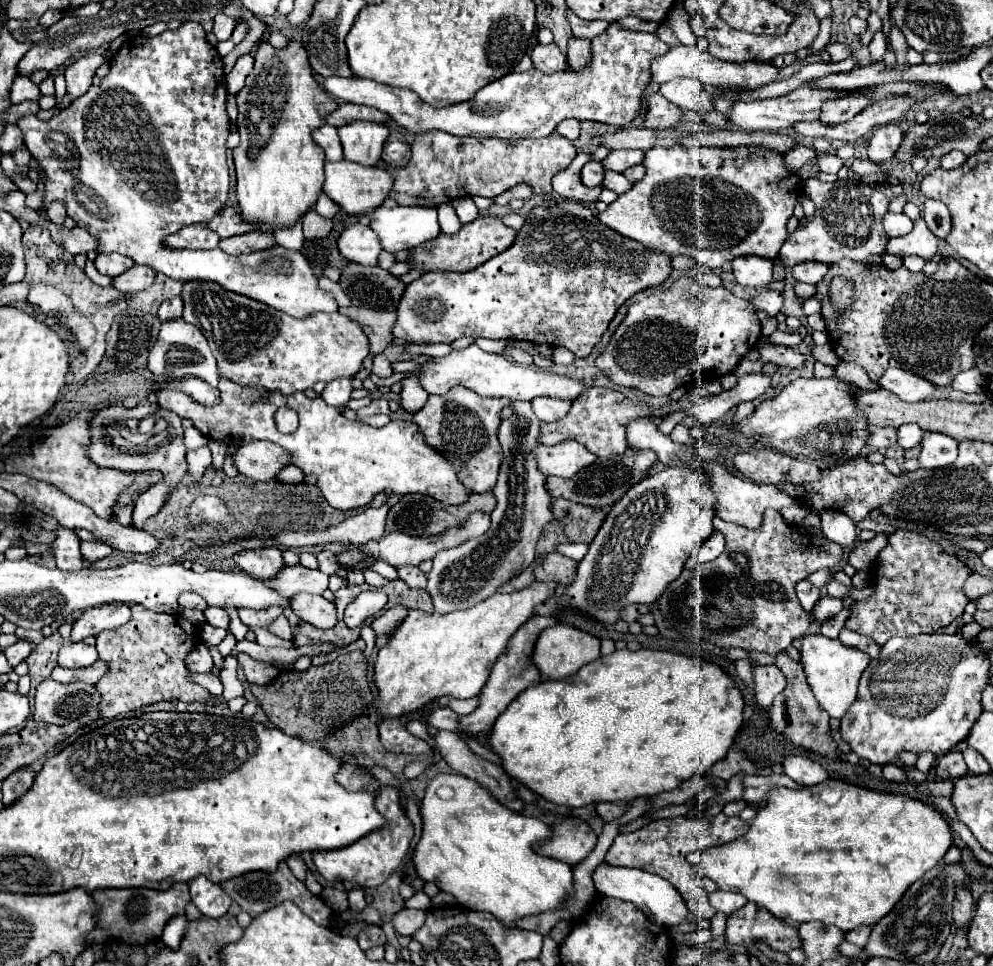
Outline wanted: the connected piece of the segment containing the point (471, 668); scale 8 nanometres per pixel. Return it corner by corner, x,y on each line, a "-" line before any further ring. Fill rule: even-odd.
530,583
512,593
494,593
470,609
450,613
424,613
410,609
398,631
380,649
374,663
374,681
380,689
378,711
384,717
404,715
422,709
428,701
442,695
456,699
476,697
490,677
498,655
508,649
510,637
536,615
536,605
546,603
558,583

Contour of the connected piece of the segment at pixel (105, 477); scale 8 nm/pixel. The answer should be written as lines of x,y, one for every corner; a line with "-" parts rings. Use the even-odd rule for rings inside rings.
68,419
62,425
58,425
56,429
46,431
44,441
36,445
36,449
26,455
12,455
6,459
6,471
8,473
24,473
28,477
34,477
38,481
50,483
54,487
58,487
62,493
66,493
68,497
88,505
98,517
102,519
110,519
112,515
112,507
118,501
118,495
122,493
122,489
126,485
132,483
132,473
120,473
116,469
102,469
98,465
94,465
88,457
88,443
90,443
90,431
88,431
88,421
84,419

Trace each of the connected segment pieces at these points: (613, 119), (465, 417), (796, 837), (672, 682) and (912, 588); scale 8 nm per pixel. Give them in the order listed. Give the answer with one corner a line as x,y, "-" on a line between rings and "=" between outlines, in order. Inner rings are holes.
612,23
608,31
604,31
600,37
592,41
592,59
590,65
584,71
558,71
558,73
542,73
536,69
530,69
526,73
510,73
504,79
498,79
494,83
488,83
482,87
468,103
458,103
456,107
428,107
426,103
420,103
412,91
396,91
396,87
388,87
384,83
376,83
372,79
362,79
362,77
326,77
324,79
324,89
334,95
338,101
348,101
348,103
358,103
358,105
368,105
376,107
384,113
388,113
400,127
412,131
412,133
424,133
432,129
448,131
450,135
470,135
470,137
500,137
500,139
540,139
548,137
554,133
556,125
562,119
574,117
574,119
588,119
588,121
600,121
600,123
610,123
610,125
626,125
630,123
640,109
642,103
642,93
644,87
650,83
650,61
654,55
662,55
668,51
668,45
662,43
654,33
636,33
636,31
626,31
618,27
618,23
=
454,387
452,393
448,395
430,395
428,403
412,413
412,421
420,427
420,431
424,433
424,441
434,447
456,471
458,479
464,483
466,489
470,489
472,493
486,493
496,485
496,475
498,475
498,467
500,467
500,459
502,459
502,451
500,451
500,443
496,439
498,427
500,427
500,411
508,405
508,401
498,401
498,399
482,399
476,397
476,401
466,397
466,389
462,387
=
848,785
836,805
826,805
818,795
822,787
774,787
756,807
756,815
742,837
720,847
690,853
688,863
700,867
702,875
712,879
718,889
742,893
748,901
784,921
820,921
824,925
836,925
844,933
864,923
874,925
950,849
952,837
948,823
938,811
916,799
878,793
858,785
=
640,649
640,651
614,651
608,657
600,657
588,665
584,665
576,675
564,681
542,681
538,685
528,687
522,691
510,707
496,719
492,735
490,735
490,747
494,753
502,757
504,769
516,777
520,783
524,783
534,793
542,795
546,801
552,801
556,805
568,805
568,807
584,807
590,803
600,801
634,801
638,797
652,797
658,793
666,793
676,789
682,781
708,773
710,767
718,761
722,761
728,753
728,749
734,743
734,737
744,721
744,697
736,685
736,681
714,661
702,661
698,657
670,653
670,651
658,651
658,649
=
916,531
888,533
888,543
878,551
874,569
870,575
876,579
876,585
872,583
876,593
850,605
850,617
844,627
872,637
878,645
884,645
894,635
912,637
920,633
938,633
960,617
968,605
964,581
974,569
958,555
946,553
936,541

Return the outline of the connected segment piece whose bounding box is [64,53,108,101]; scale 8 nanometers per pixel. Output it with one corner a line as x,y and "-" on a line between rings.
90,53
80,57
76,63
68,65
64,71
66,77
66,95
70,97
70,101
76,101
78,97
82,97
94,79
94,73
100,65
104,65
108,59
102,53

